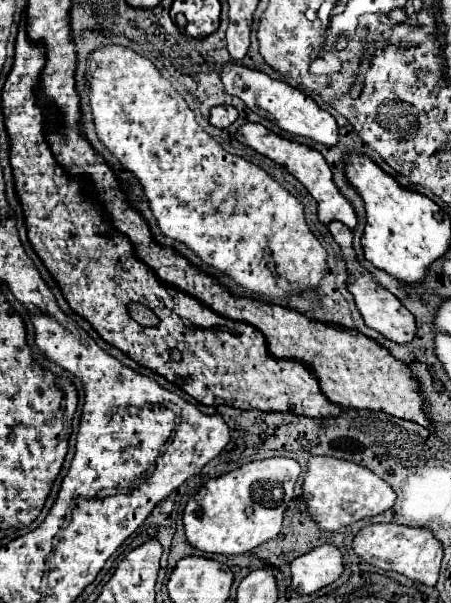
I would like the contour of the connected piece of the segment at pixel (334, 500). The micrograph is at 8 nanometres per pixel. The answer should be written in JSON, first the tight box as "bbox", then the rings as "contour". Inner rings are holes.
{"bbox":[303,457,395,531],"contour":[[[311,457],[307,463],[307,475],[303,483],[303,497],[307,511],[323,531],[339,531],[355,521],[379,515],[393,507],[395,491],[369,469],[335,459],[335,457]]]}

